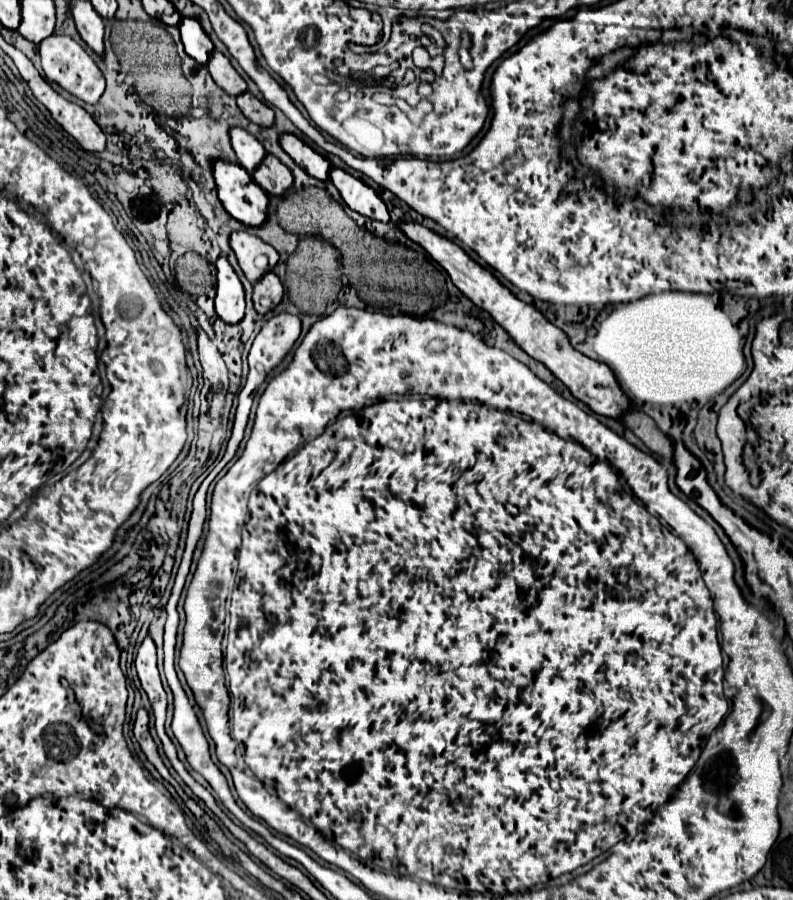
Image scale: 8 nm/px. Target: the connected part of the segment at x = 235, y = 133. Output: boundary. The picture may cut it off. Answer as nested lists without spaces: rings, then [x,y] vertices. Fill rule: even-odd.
[[[233,128],[231,130],[231,144],[233,144],[233,150],[237,154],[237,160],[239,164],[249,172],[253,174],[253,170],[263,162],[263,158],[267,156],[265,148],[257,142],[255,136],[251,136],[249,132],[241,130],[241,128]]]

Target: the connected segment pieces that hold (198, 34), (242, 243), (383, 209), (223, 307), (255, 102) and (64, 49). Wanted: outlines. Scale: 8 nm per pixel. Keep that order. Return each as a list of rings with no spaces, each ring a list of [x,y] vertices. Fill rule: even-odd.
[[[183,18],[179,24],[179,32],[181,32],[185,52],[197,64],[207,64],[215,48],[213,48],[213,42],[209,40],[209,36],[201,30],[201,24],[193,18]]]
[[[233,232],[229,242],[233,252],[237,254],[243,274],[251,284],[257,284],[261,276],[275,270],[279,262],[279,254],[273,246],[265,244],[261,238],[247,232]]]
[[[331,168],[329,172],[331,182],[335,184],[335,188],[339,190],[343,202],[359,212],[361,216],[367,216],[371,220],[377,222],[389,222],[389,212],[385,202],[377,196],[377,192],[373,188],[369,188],[367,184],[363,184],[361,180],[353,178],[351,174],[343,172],[341,168]]]
[[[223,256],[217,258],[217,296],[215,296],[215,310],[219,318],[227,324],[237,324],[245,312],[245,294],[243,284],[237,278],[235,270],[231,268],[229,260]]]
[[[245,92],[241,96],[237,96],[237,106],[241,108],[241,112],[255,122],[261,128],[271,128],[275,124],[275,112],[271,106],[267,106],[265,102],[261,102],[259,98],[255,98],[253,94]]]
[[[53,34],[39,44],[39,54],[41,54],[43,72],[51,82],[59,84],[63,90],[67,90],[69,94],[77,96],[79,100],[83,100],[87,104],[99,102],[99,98],[105,90],[105,78],[103,78],[101,70],[97,68],[97,64],[93,62],[93,58],[77,42],[73,42],[73,38]]]

